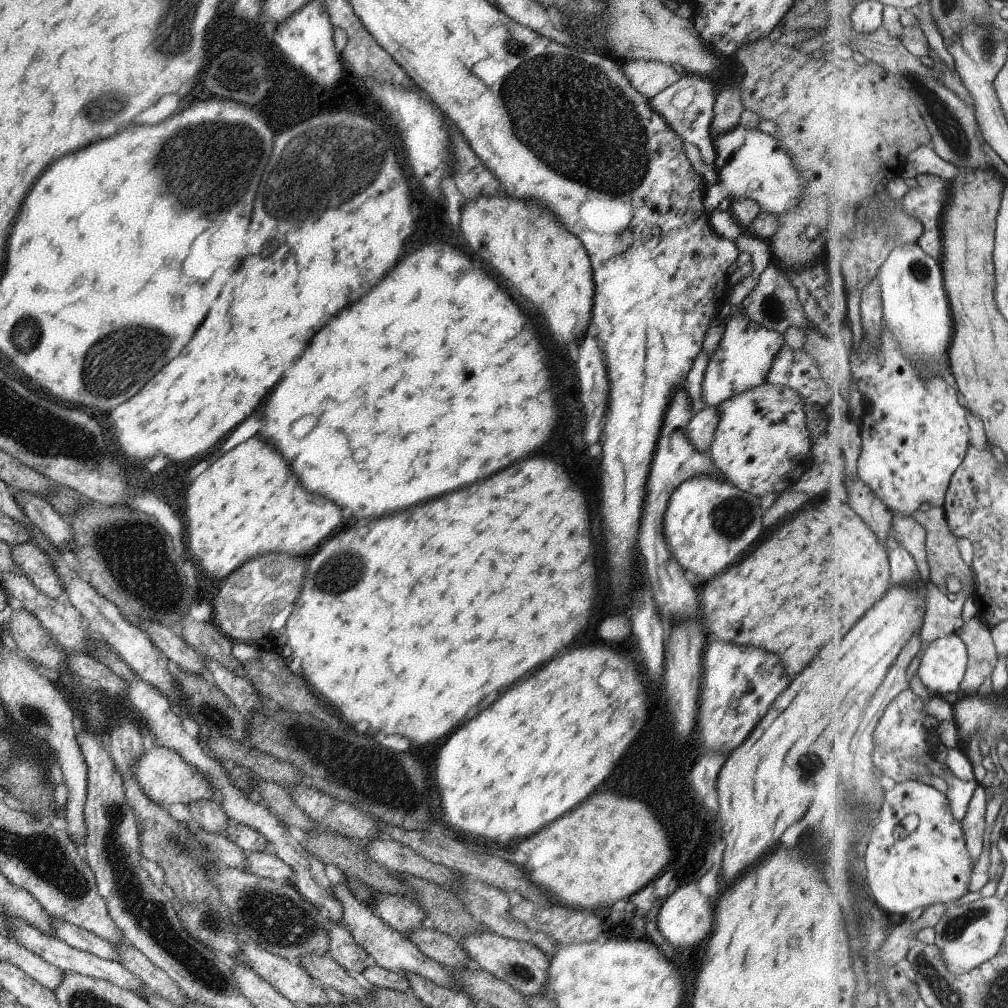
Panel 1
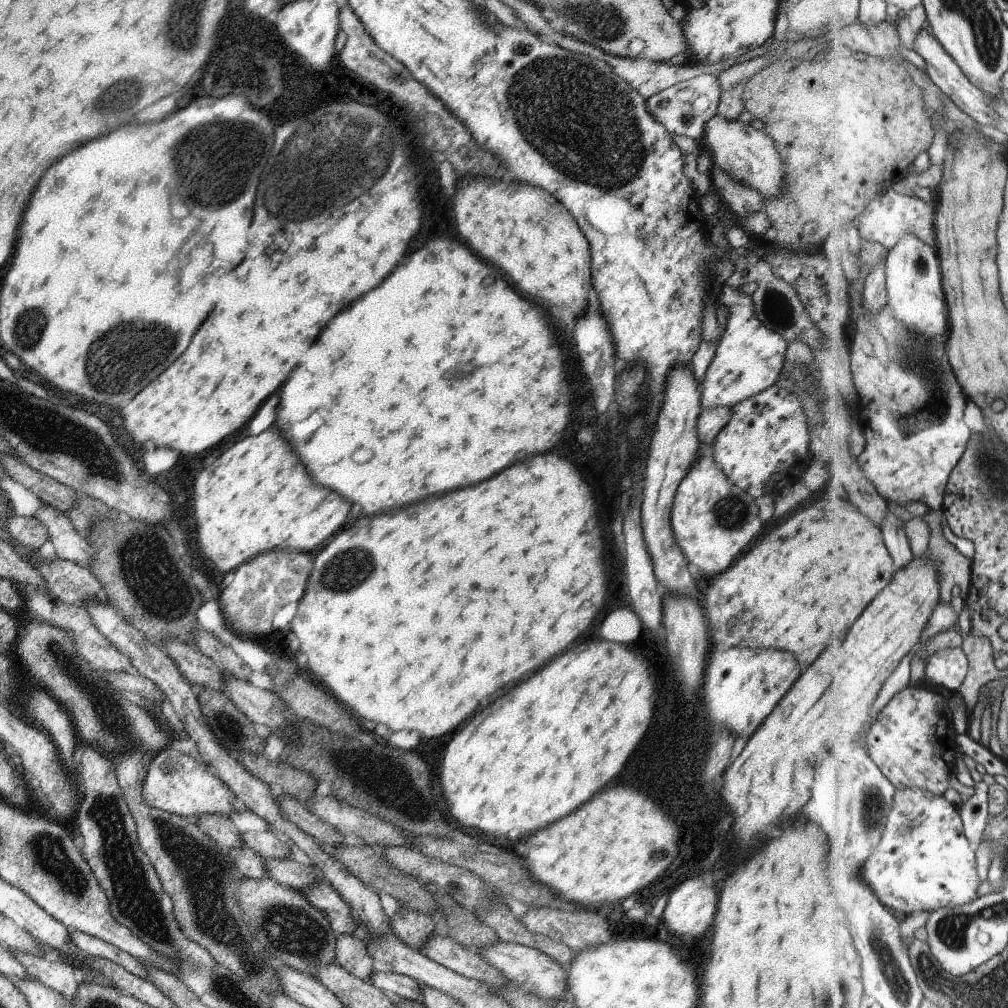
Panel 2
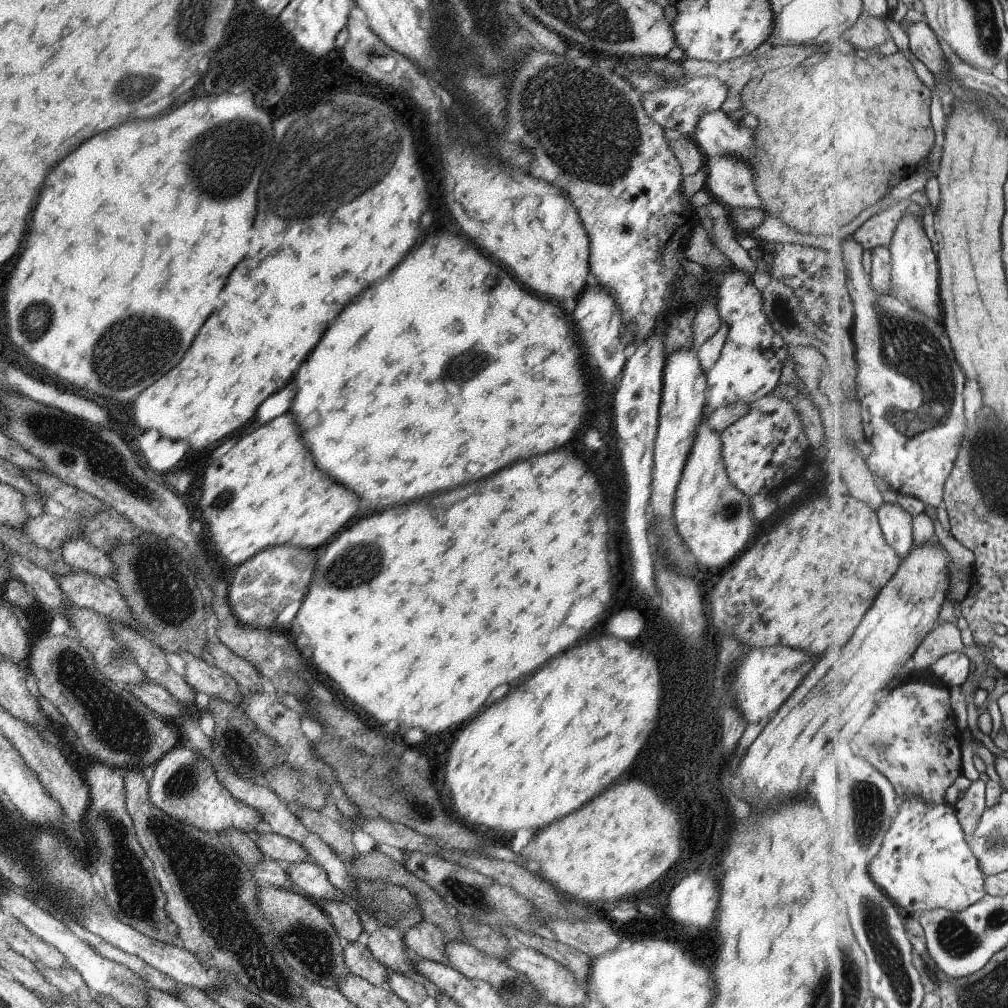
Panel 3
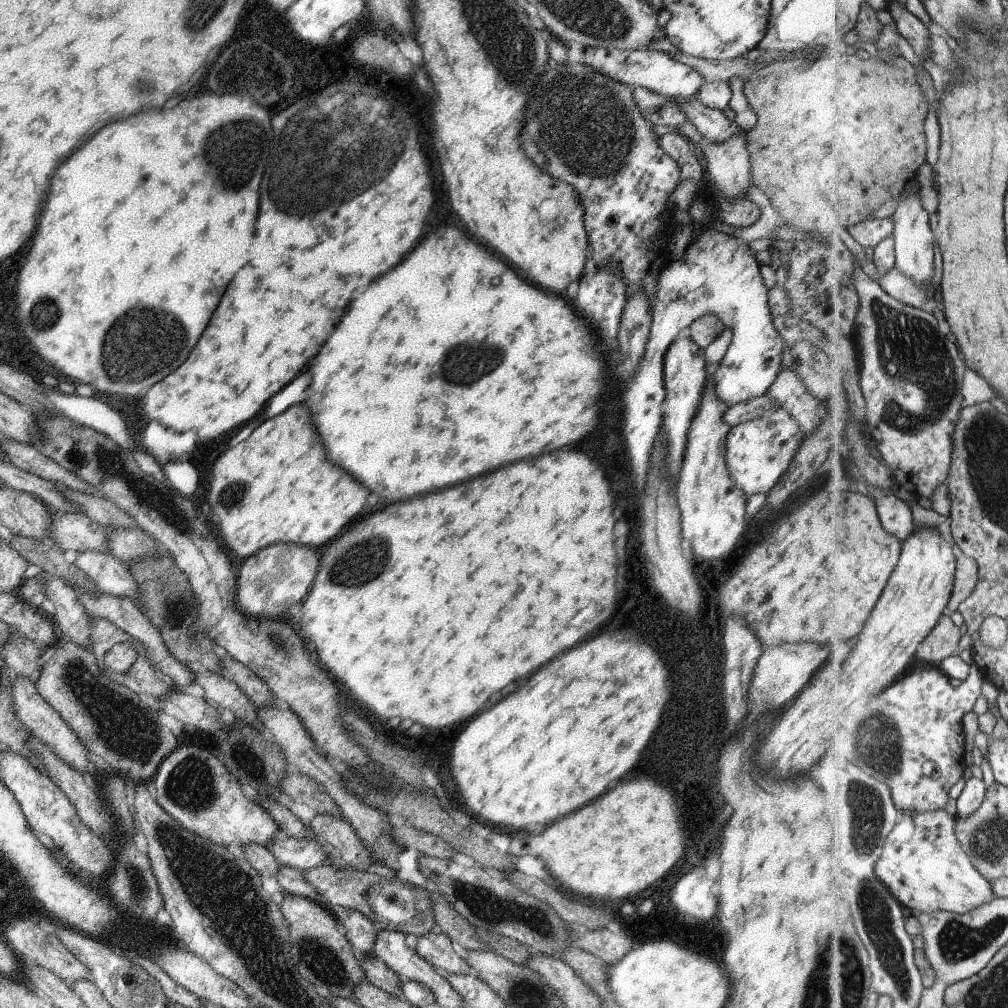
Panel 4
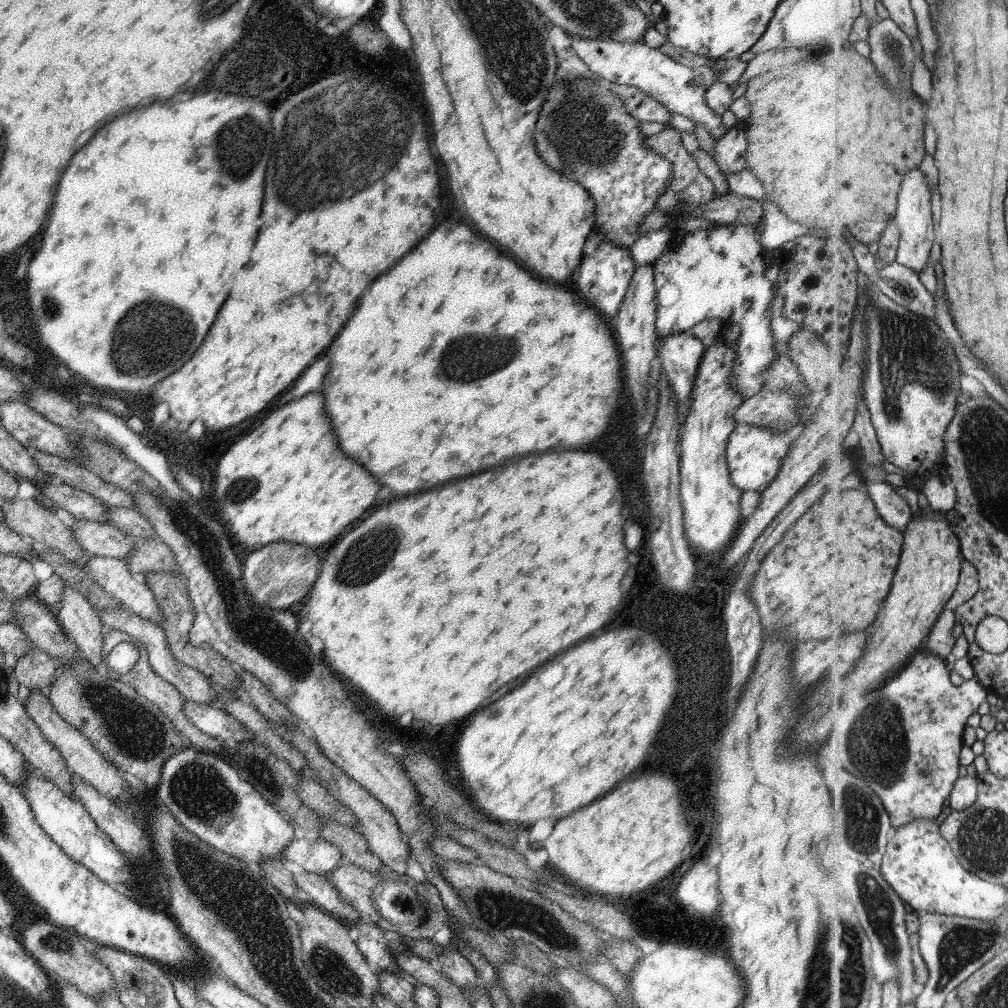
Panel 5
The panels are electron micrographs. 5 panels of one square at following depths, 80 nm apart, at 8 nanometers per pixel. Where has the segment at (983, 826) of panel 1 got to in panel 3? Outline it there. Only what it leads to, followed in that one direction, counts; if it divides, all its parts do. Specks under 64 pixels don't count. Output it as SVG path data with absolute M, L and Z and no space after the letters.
M976 779L971 782L965 794L955 804L960 823L967 835L976 833L979 821L987 808L986 806L985 782Z

